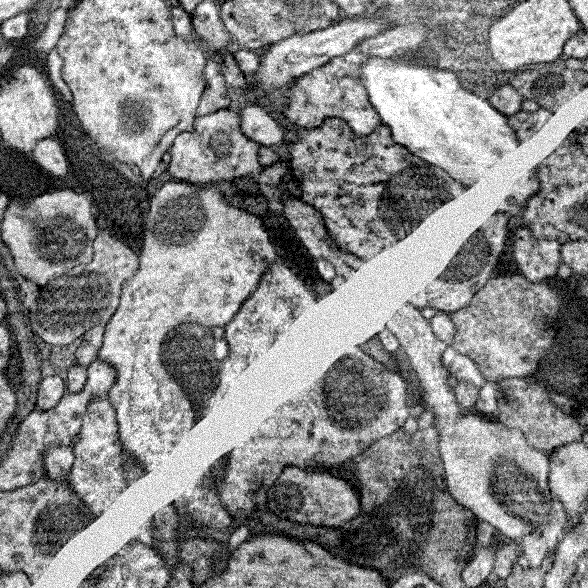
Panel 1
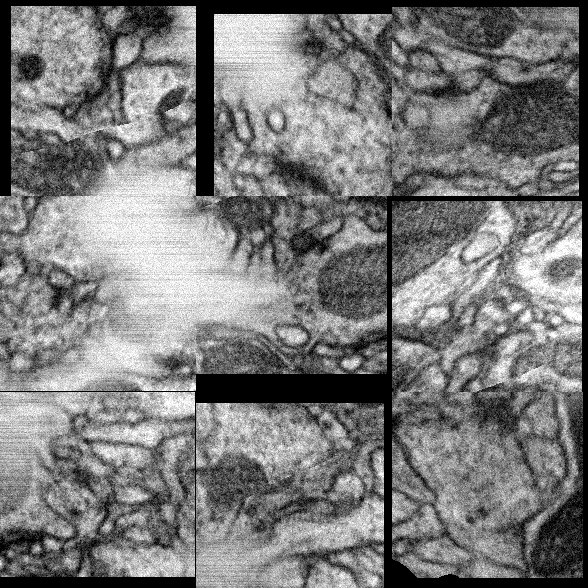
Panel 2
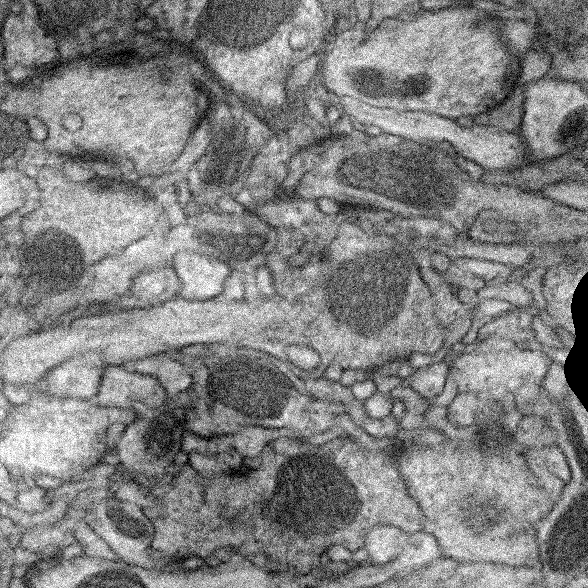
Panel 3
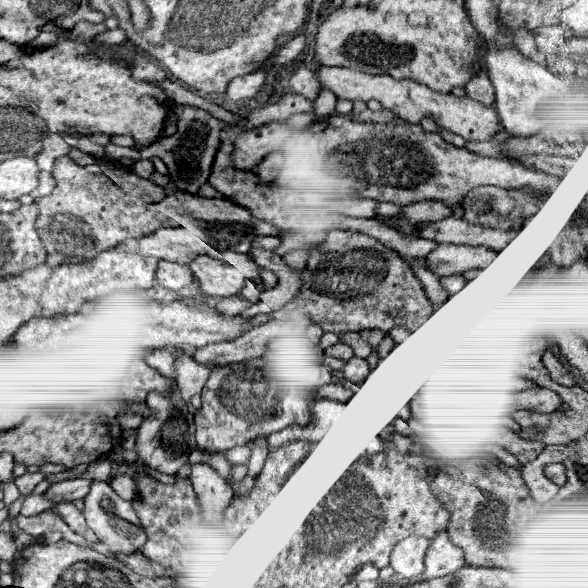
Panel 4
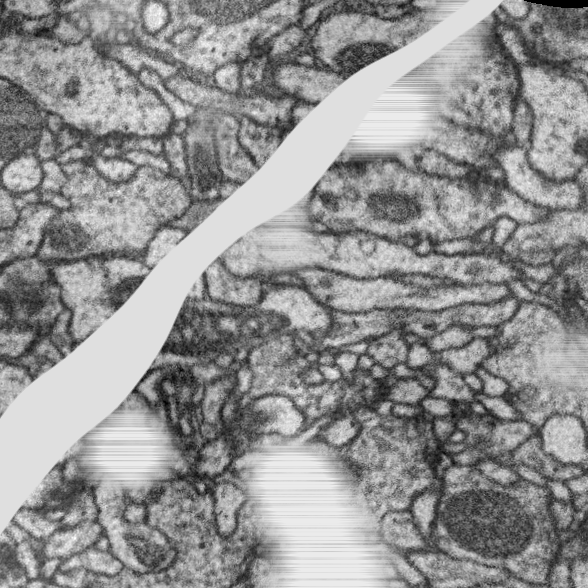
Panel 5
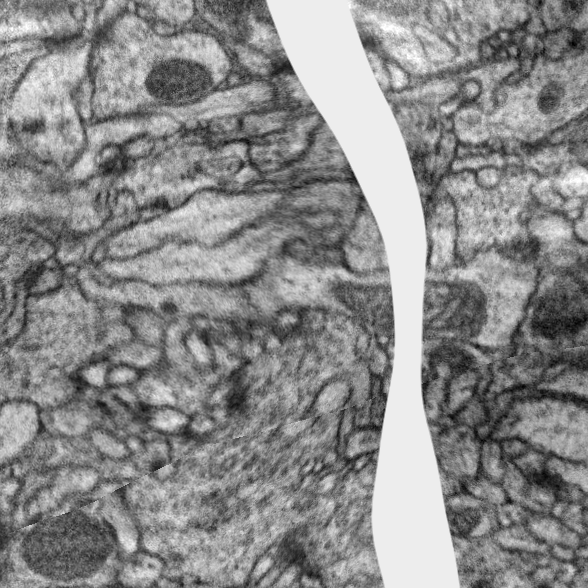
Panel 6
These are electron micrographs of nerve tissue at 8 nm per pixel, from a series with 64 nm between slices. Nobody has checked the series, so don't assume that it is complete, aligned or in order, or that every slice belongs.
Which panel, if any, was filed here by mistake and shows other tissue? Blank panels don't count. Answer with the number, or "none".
1

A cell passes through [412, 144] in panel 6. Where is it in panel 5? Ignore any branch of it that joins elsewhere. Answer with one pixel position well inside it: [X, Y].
[236, 165]

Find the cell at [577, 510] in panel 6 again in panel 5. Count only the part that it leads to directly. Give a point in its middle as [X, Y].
[23, 553]

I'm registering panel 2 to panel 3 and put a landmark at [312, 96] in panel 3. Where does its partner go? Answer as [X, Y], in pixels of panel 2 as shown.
[488, 298]

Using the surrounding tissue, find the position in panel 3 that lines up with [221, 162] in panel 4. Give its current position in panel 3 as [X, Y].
[244, 168]

